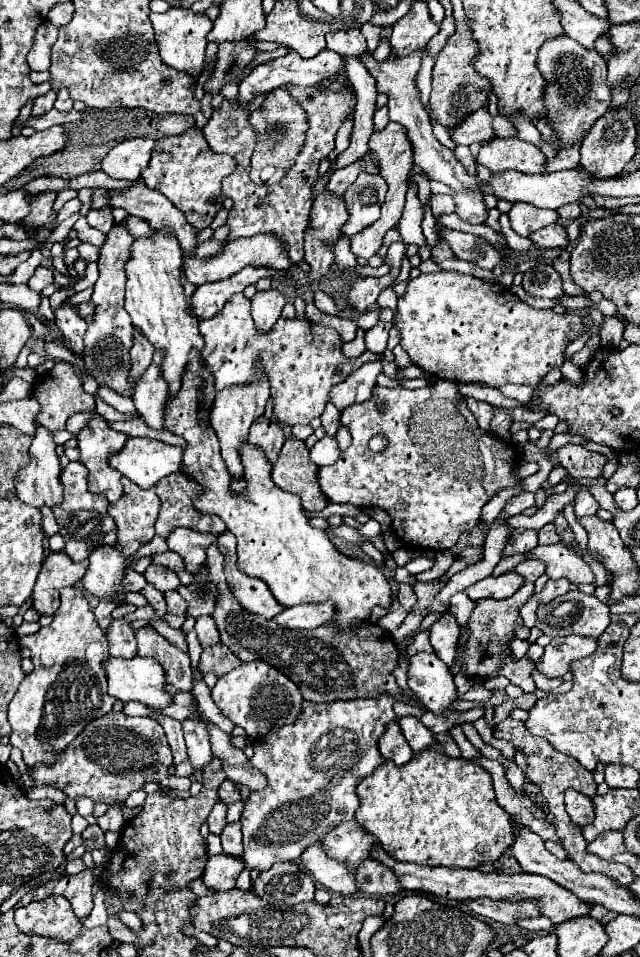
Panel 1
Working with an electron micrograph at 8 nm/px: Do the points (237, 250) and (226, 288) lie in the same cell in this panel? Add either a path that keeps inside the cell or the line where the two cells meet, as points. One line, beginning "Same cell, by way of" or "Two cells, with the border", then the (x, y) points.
Two cells, with the border (198, 286), (226, 280), (226, 278), (241, 272), (249, 265), (271, 266), (276, 270), (286, 271)

